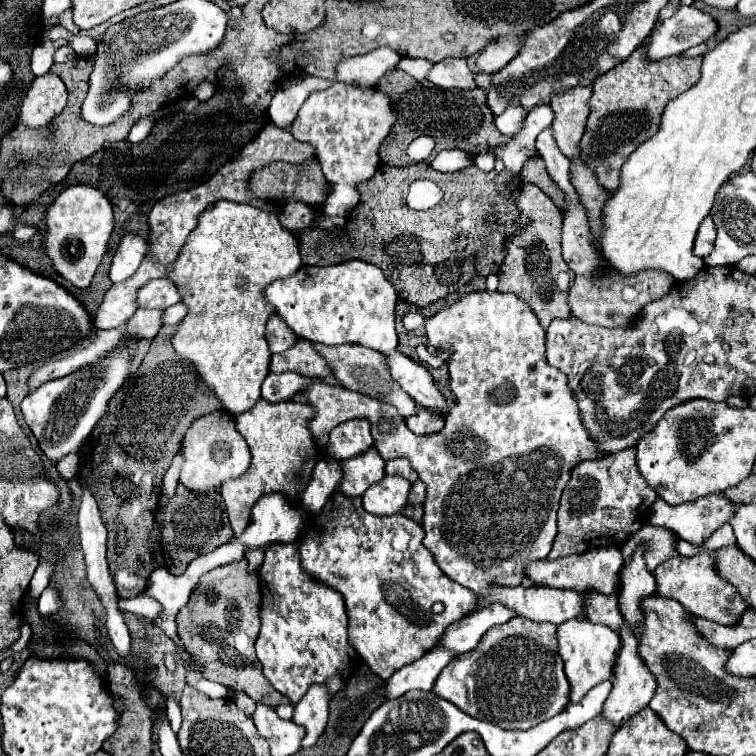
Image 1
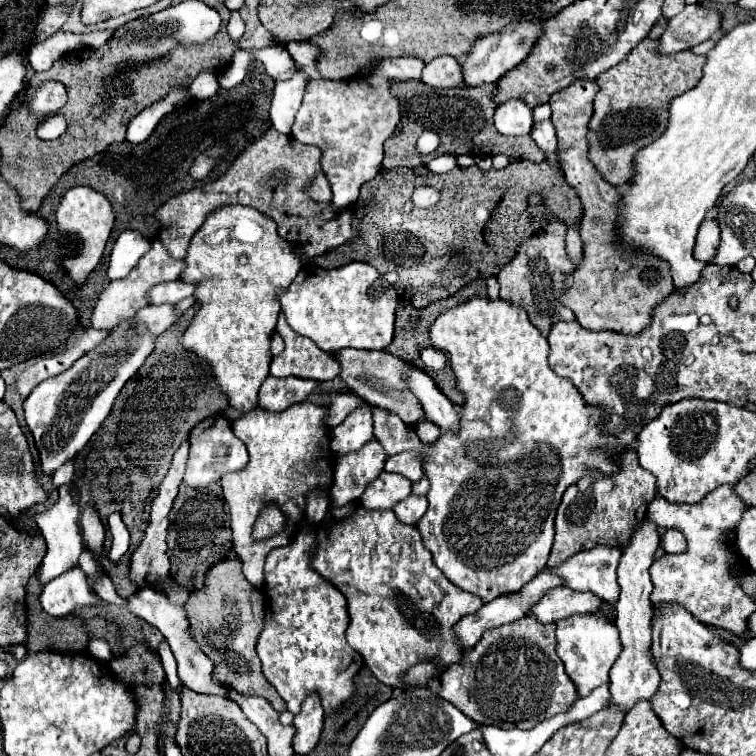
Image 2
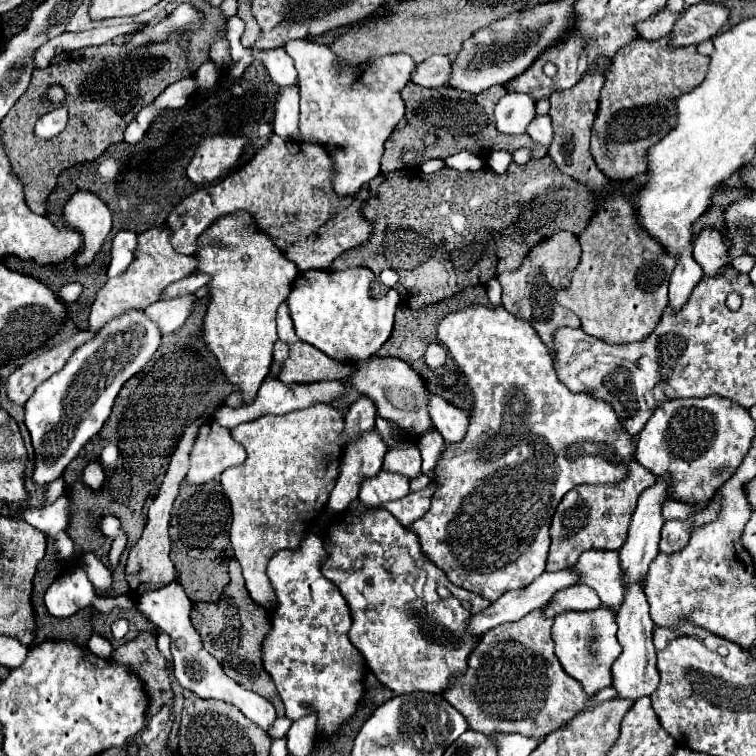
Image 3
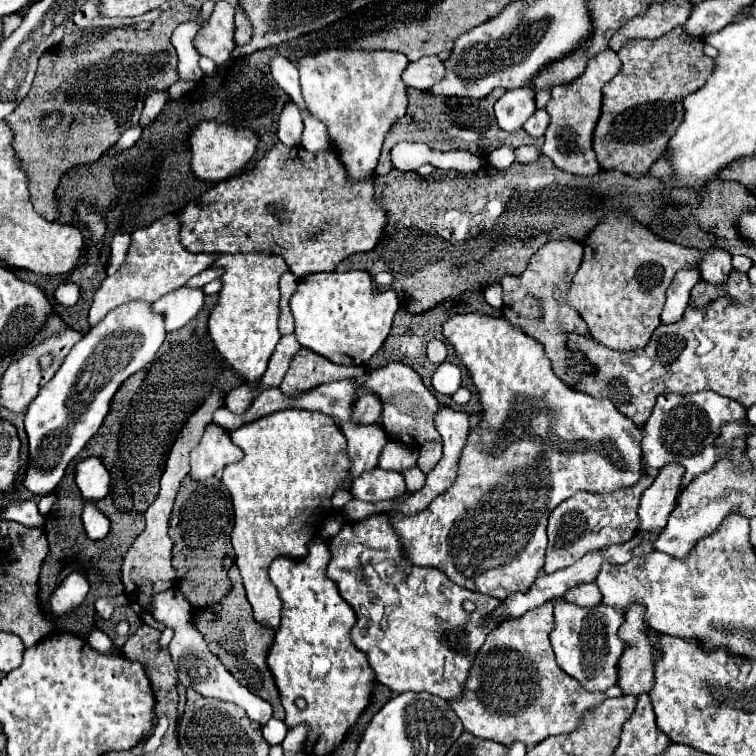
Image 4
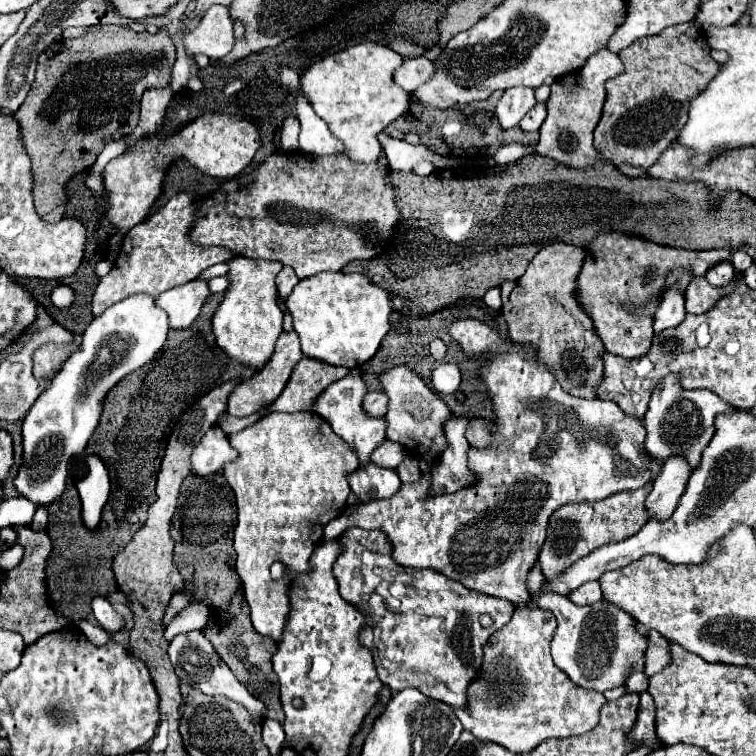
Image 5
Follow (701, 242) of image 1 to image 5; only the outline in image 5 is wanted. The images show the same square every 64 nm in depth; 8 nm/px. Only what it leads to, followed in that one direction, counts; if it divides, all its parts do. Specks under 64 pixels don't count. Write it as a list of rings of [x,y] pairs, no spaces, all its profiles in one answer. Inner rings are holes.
[[[720,262],[720,264],[714,264],[708,272],[706,272],[706,280],[712,284],[712,286],[726,286],[730,284],[730,280],[734,278],[734,266],[730,262]]]

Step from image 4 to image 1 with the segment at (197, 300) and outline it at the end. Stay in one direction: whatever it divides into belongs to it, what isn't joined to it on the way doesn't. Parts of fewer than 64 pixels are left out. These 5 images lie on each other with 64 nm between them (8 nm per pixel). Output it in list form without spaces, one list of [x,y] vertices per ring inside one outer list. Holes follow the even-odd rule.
[[[140,308],[128,320],[128,324],[124,328],[124,334],[130,340],[152,340],[162,326],[160,316],[162,316],[160,310],[142,310]]]

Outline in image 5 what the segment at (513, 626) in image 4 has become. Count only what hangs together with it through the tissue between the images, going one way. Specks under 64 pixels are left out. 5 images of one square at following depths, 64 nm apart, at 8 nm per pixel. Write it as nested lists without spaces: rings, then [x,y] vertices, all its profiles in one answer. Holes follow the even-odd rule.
[[[516,608],[512,620],[494,632],[484,646],[482,668],[478,678],[468,686],[468,704],[466,708],[454,708],[464,730],[472,732],[478,740],[496,742],[512,752],[530,754],[540,742],[548,738],[566,738],[574,734],[584,734],[598,724],[598,712],[606,702],[604,694],[586,690],[572,684],[568,676],[554,664],[550,654],[550,640],[556,630],[556,618],[544,608]]]

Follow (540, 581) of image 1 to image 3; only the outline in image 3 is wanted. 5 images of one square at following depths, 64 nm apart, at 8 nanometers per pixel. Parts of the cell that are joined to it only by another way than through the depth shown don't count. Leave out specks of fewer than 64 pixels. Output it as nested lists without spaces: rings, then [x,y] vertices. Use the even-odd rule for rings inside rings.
[[[588,550],[572,566],[580,574],[578,584],[596,590],[604,606],[618,608],[624,598],[624,584],[620,580],[620,564],[616,550]]]

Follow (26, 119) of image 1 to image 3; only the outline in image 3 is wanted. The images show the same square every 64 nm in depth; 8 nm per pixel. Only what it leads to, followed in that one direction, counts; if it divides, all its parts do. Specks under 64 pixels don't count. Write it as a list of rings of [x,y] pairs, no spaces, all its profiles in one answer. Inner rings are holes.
[[[52,84],[52,86],[44,92],[44,100],[50,102],[50,104],[64,104],[64,100],[66,100],[66,92],[64,92],[62,86]]]

